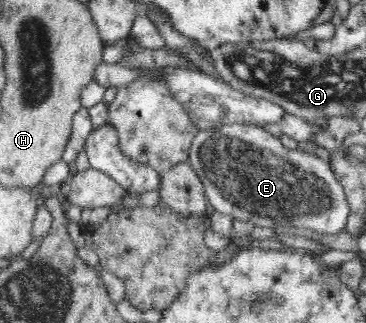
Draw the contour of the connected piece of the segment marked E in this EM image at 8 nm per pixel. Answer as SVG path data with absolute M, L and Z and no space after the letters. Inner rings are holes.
M222 124L200 131L191 141L188 162L202 181L211 211L248 221L254 226L321 228L342 232L350 214L344 187L322 158L297 149L287 149L254 124Z

